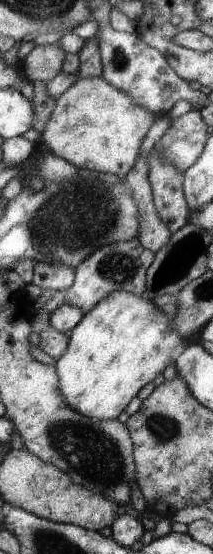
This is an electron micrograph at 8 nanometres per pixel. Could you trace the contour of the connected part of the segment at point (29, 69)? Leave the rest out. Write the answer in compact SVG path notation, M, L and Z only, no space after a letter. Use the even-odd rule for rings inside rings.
M56 43L36 45L19 65L29 83L51 81L60 71L67 54Z

